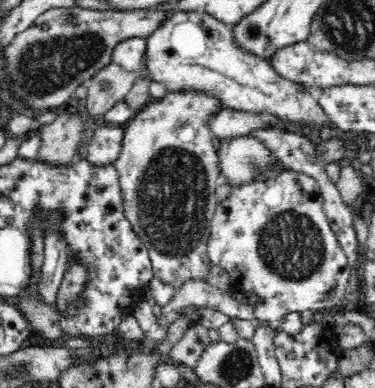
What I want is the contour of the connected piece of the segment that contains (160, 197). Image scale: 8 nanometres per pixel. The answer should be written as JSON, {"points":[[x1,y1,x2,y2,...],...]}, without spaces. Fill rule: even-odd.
{"points":[[189,91,176,93,167,93,159,100,153,100,149,105,142,107,137,111,134,118,127,122,124,128,124,137,122,140,121,152,114,162,119,177,119,186,121,187,121,204,124,208,125,218,131,223,133,231,139,237,141,246,147,251,149,260,151,261,152,270,155,278,160,282,176,289,176,293,187,284,187,282,207,282,209,272,211,272,212,262,208,257,208,240,210,235,210,222,217,208,219,200,215,197,215,188,217,188,217,178,219,178,219,159,217,159,217,151,213,147,213,134,209,128,209,118,217,110,221,110,221,101,203,93,193,93]]}

